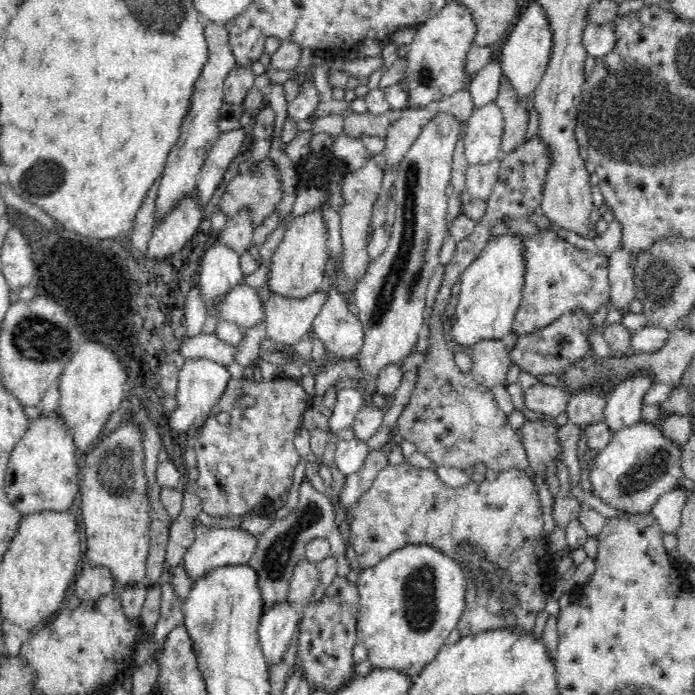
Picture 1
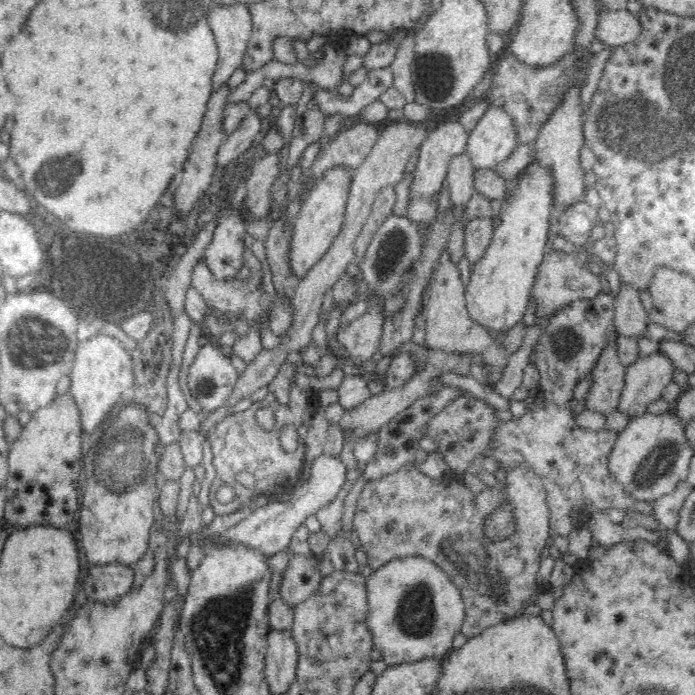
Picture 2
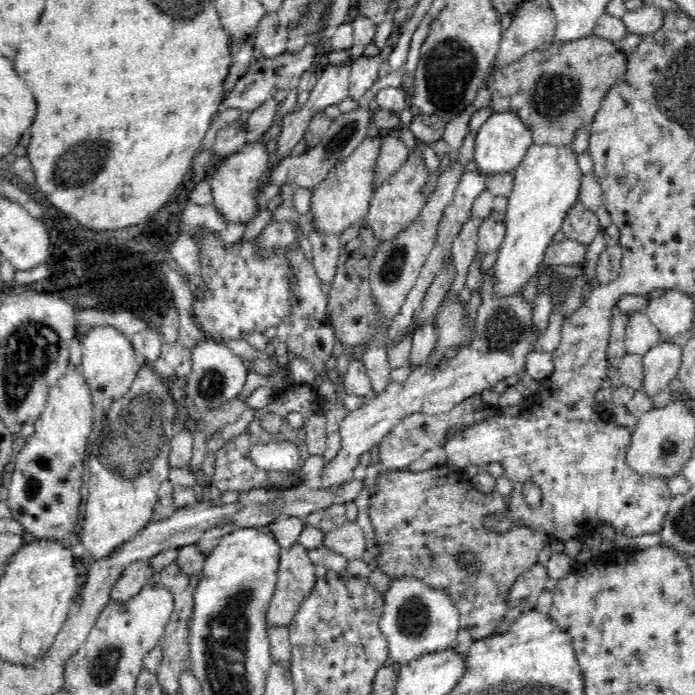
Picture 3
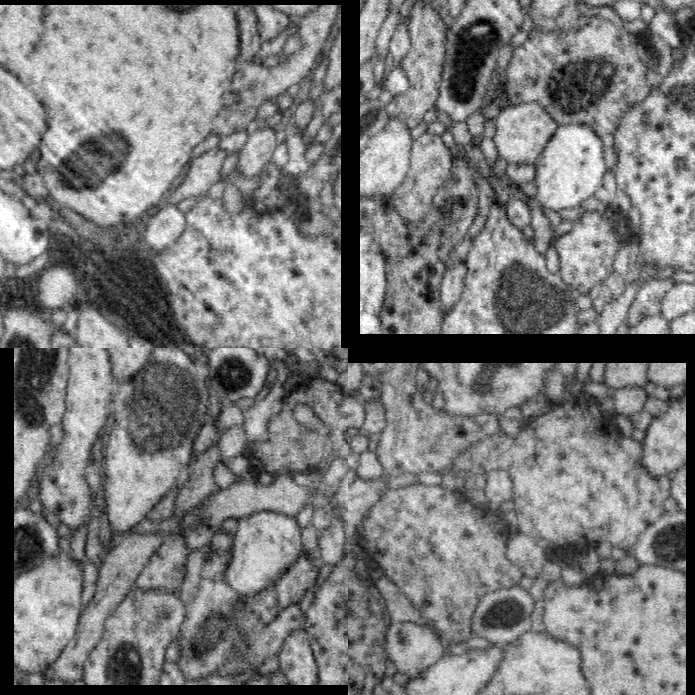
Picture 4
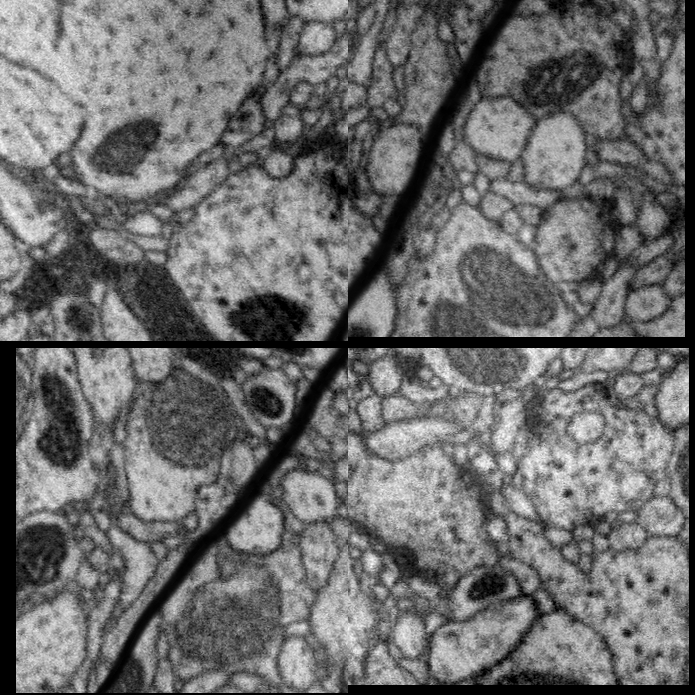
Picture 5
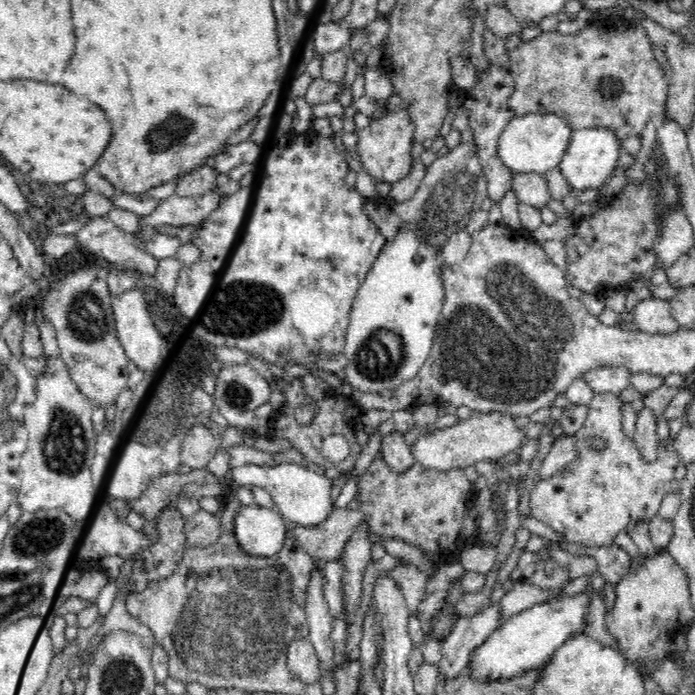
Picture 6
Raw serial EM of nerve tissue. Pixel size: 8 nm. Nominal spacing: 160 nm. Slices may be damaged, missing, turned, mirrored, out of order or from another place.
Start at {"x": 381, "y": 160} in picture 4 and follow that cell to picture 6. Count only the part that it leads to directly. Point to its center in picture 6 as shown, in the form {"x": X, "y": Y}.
{"x": 384, "y": 147}

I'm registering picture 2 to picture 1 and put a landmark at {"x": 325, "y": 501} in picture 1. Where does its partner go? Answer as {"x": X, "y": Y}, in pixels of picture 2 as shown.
{"x": 325, "y": 501}

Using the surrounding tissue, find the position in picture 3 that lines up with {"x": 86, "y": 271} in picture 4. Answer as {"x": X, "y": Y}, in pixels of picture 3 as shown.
{"x": 93, "y": 267}

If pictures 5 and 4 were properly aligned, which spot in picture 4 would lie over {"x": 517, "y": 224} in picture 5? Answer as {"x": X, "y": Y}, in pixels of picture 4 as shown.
{"x": 552, "y": 229}

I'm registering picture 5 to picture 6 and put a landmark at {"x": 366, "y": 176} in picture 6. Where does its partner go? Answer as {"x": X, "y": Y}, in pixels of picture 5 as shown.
{"x": 391, "y": 184}

